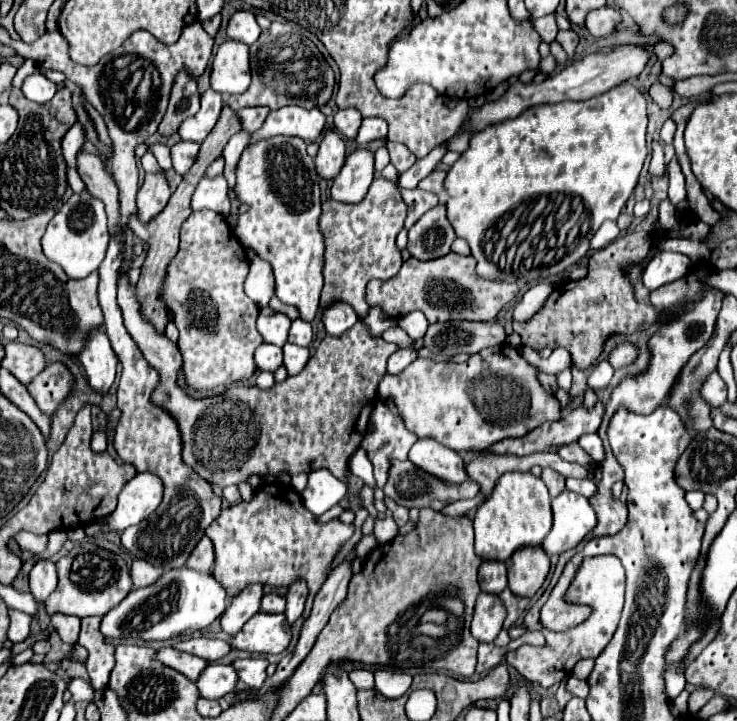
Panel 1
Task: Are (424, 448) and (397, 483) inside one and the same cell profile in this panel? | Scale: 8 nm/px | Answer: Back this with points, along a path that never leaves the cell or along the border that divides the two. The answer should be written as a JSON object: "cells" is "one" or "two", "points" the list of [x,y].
{"cells":"two","points":[[408,460],[411,460],[412,464],[417,465],[424,472],[429,472],[432,476],[443,480],[446,484],[460,485],[468,478]]}

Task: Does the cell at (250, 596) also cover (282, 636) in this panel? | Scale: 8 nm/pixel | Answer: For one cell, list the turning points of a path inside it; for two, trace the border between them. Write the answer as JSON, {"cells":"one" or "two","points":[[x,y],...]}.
{"cells":"two","points":[[229,638],[239,633],[243,625],[260,610]]}

